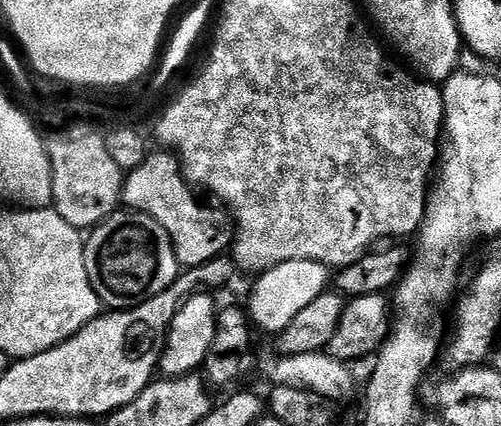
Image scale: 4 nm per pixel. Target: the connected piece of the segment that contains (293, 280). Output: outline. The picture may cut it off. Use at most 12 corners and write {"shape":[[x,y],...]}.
{"shape":[[281,262],[251,288],[250,323],[278,334],[328,291],[327,265]]}

